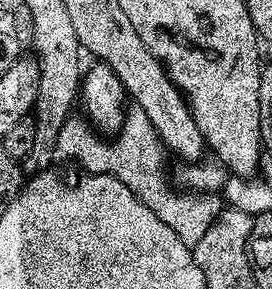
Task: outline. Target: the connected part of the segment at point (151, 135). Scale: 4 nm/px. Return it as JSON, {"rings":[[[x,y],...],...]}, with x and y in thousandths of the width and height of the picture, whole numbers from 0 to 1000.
{"rings":[[[529,384],[522,394],[496,394],[496,408],[482,408],[482,436],[467,436],[467,450],[445,439],[430,471],[449,478],[452,491],[419,481],[412,516],[426,554],[401,574],[408,606],[474,647],[588,761],[621,775],[621,789],[651,803],[676,844],[713,858],[724,830],[739,830],[739,817],[768,803],[768,775],[783,775],[805,744],[809,675],[735,671],[669,685],[629,661],[629,644],[614,633],[614,602],[599,592],[614,574],[618,536],[596,484],[585,481],[585,460],[563,443],[563,429],[548,429],[548,401],[533,401]]]}

